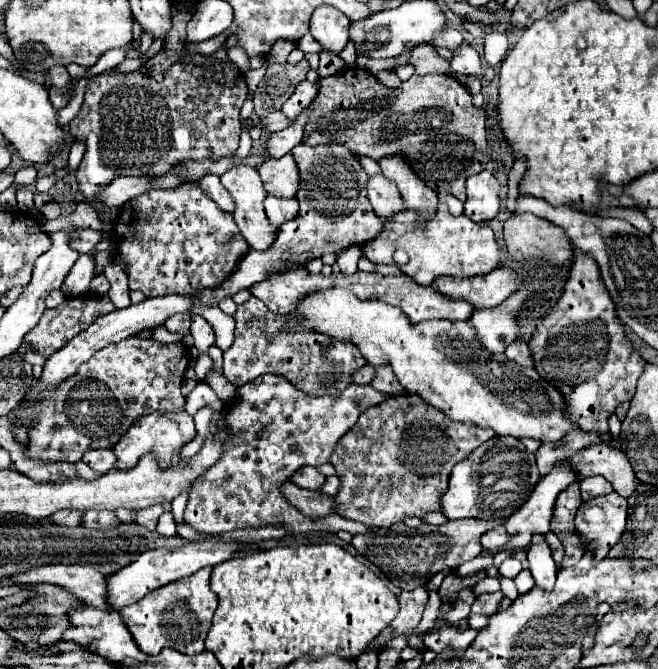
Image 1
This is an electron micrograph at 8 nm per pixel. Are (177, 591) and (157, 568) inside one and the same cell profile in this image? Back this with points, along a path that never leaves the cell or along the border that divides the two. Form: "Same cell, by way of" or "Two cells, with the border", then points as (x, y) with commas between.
Two cells, with the border (134, 602), (139, 602), (142, 598), (146, 597), (146, 594), (161, 589), (162, 586), (170, 585), (170, 582), (180, 580)

